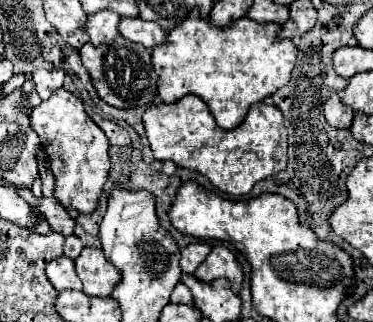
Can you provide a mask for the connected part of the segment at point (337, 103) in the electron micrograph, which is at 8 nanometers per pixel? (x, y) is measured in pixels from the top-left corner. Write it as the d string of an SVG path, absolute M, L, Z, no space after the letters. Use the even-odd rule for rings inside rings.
M336 93L324 105L324 117L336 129L350 129L352 115L354 115L354 111L350 107L346 107Z

